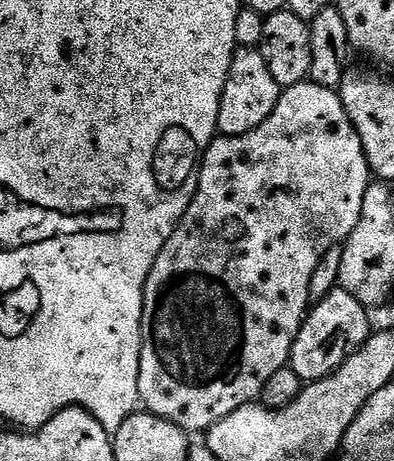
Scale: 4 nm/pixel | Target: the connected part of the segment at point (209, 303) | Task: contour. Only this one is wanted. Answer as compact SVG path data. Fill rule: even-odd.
M308 79L288 86L282 92L273 114L262 125L255 127L255 131L238 137L218 136L211 142L201 161L201 174L195 195L183 219L178 223L177 230L173 232L171 239L167 239L163 251L159 251L159 259L155 259L155 267L151 267L151 275L145 284L145 306L141 320L139 395L140 404L148 412L175 423L185 430L186 434L204 434L215 423L219 423L219 419L227 419L231 411L254 404L260 398L263 387L267 387L267 379L271 379L275 371L288 366L291 347L299 335L299 327L305 321L305 314L311 308L311 275L315 275L319 259L323 259L323 255L327 255L331 247L344 243L351 231L355 231L363 215L363 195L367 195L370 180L369 160L363 151L363 143L343 107L340 92L337 89L319 87Z

